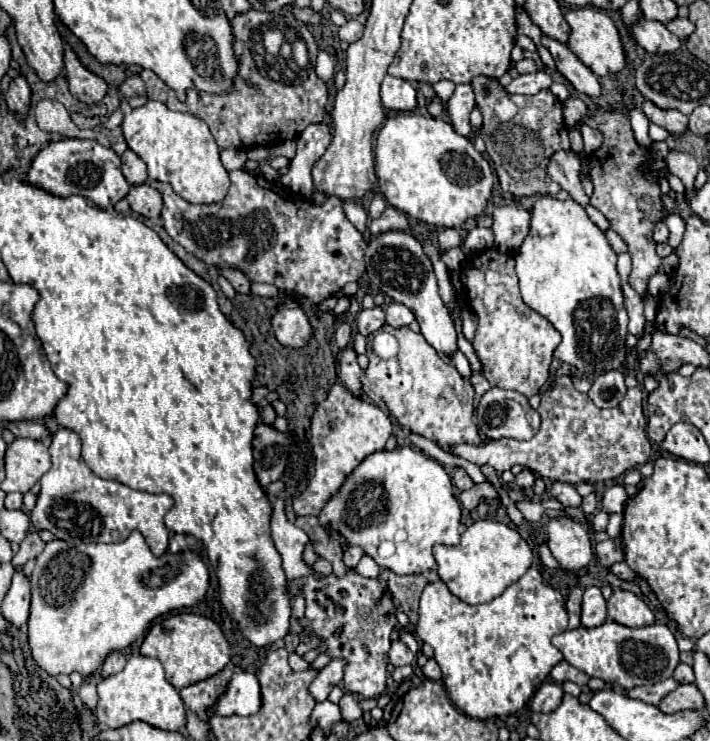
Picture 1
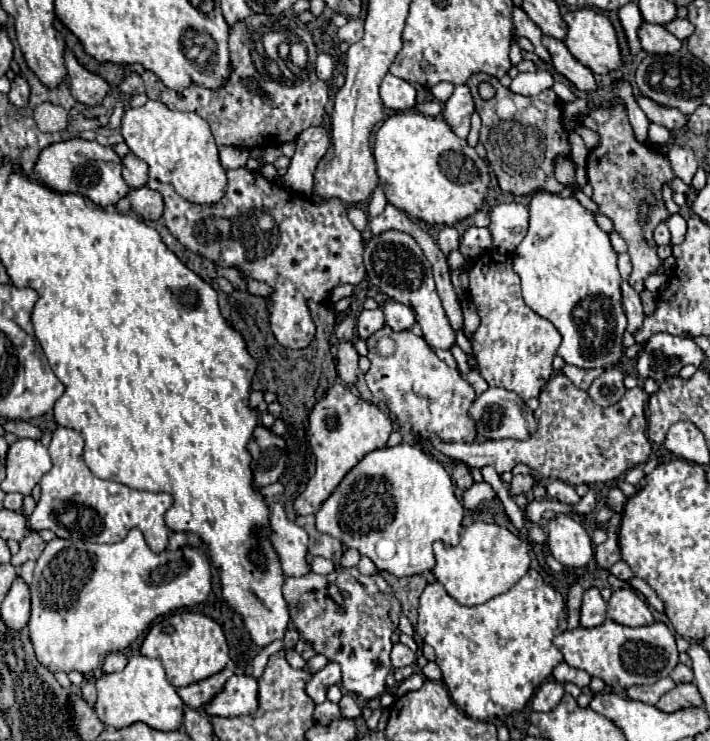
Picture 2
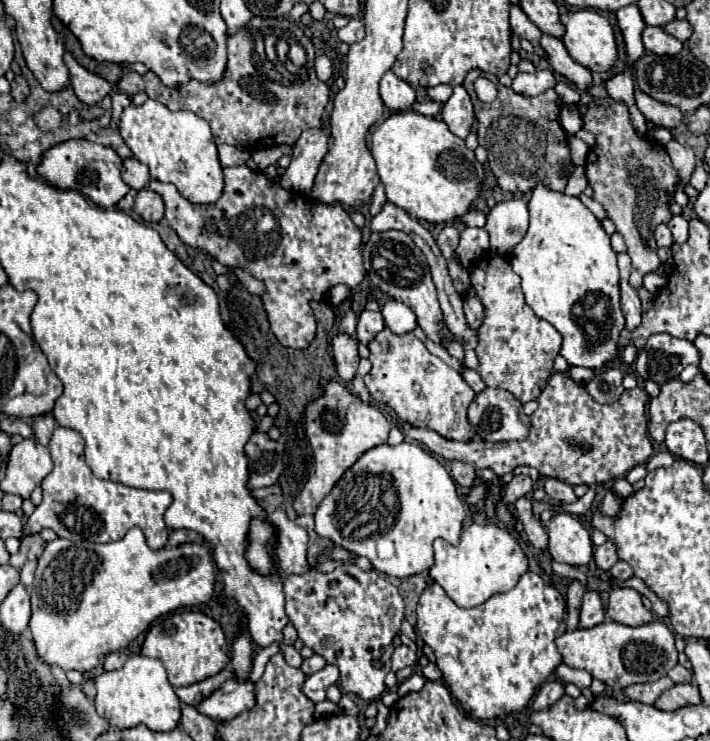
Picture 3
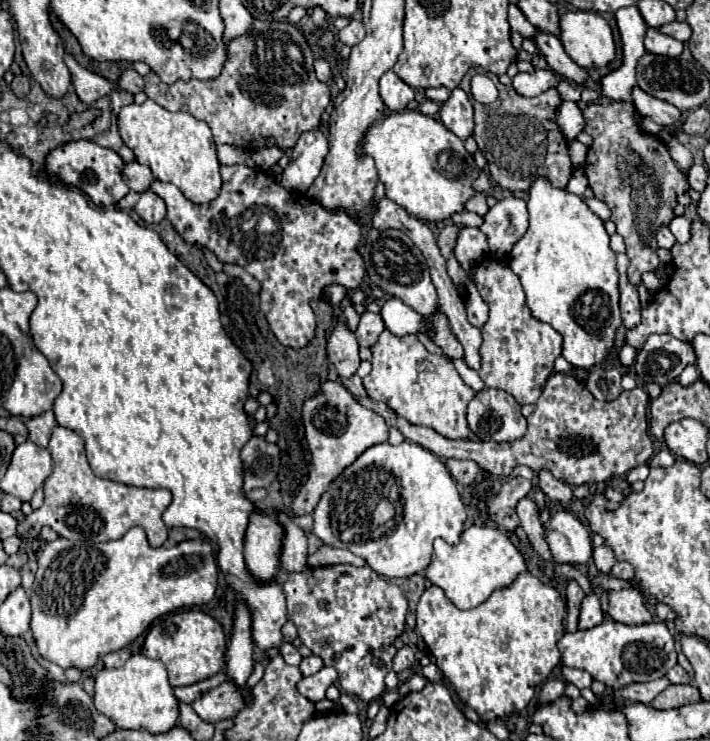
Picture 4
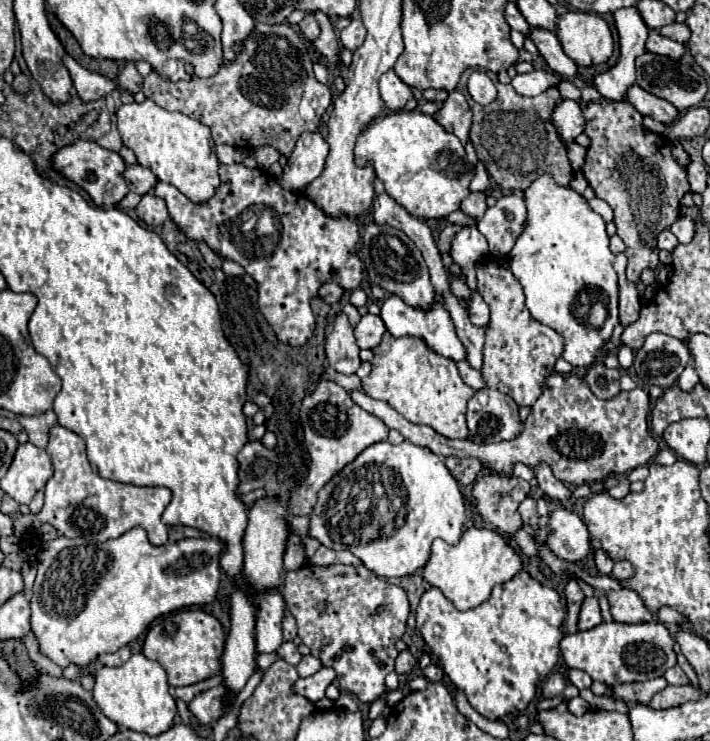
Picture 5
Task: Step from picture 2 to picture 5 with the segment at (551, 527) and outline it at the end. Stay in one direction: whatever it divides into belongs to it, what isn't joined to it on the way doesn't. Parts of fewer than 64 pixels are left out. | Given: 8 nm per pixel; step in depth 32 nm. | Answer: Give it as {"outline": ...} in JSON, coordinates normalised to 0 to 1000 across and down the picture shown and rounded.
{"outline":[[[783,686],[780,691],[775,691],[775,715],[769,737],[777,742],[780,750],[792,756],[825,756],[831,745],[831,721],[823,702],[800,686]]]}

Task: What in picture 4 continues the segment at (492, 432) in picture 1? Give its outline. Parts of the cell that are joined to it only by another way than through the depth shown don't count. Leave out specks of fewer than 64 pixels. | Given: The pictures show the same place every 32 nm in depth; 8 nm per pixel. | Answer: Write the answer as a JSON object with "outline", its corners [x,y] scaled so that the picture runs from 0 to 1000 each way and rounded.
{"outline":[[[682,524],[659,545],[659,575],[679,596],[713,596],[738,588],[732,545],[707,526]]]}

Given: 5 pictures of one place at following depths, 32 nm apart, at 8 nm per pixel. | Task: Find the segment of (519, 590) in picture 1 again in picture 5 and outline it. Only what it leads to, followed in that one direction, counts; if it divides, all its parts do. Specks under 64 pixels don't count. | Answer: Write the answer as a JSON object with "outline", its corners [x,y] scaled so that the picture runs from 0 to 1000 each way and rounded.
{"outline":[[[730,772],[721,783],[701,788],[682,815],[656,826],[642,823],[617,794],[600,796],[586,821],[586,848],[594,856],[603,877],[617,885],[617,896],[631,910],[637,923],[654,931],[662,953],[687,972],[704,972],[713,964],[730,964],[741,958],[741,953],[755,942],[763,912],[769,915],[783,899],[789,880],[786,869],[794,858],[794,831],[797,821],[783,796],[763,791],[746,780],[744,772]]]}

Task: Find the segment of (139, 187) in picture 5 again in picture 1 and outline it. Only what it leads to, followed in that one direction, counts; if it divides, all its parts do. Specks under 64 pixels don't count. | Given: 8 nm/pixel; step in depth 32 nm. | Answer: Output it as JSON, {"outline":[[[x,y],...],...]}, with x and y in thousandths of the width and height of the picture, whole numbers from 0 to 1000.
{"outline":[[[177,202],[172,208],[172,235],[177,240],[177,246],[183,251],[192,251],[192,248],[203,248],[208,235],[206,235],[206,221],[186,205],[186,202]]]}

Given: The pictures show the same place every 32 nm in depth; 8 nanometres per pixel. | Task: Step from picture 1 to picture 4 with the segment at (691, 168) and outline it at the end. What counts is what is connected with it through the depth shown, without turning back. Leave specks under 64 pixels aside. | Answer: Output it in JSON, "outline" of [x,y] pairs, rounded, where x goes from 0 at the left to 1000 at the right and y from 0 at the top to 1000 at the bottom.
{"outline":[[[946,186],[946,189],[941,192],[941,200],[944,200],[946,216],[955,221],[955,227],[958,227],[961,232],[969,232],[969,227],[975,224],[975,208],[972,208],[972,202],[969,202],[966,197],[961,197],[952,186]]]}

